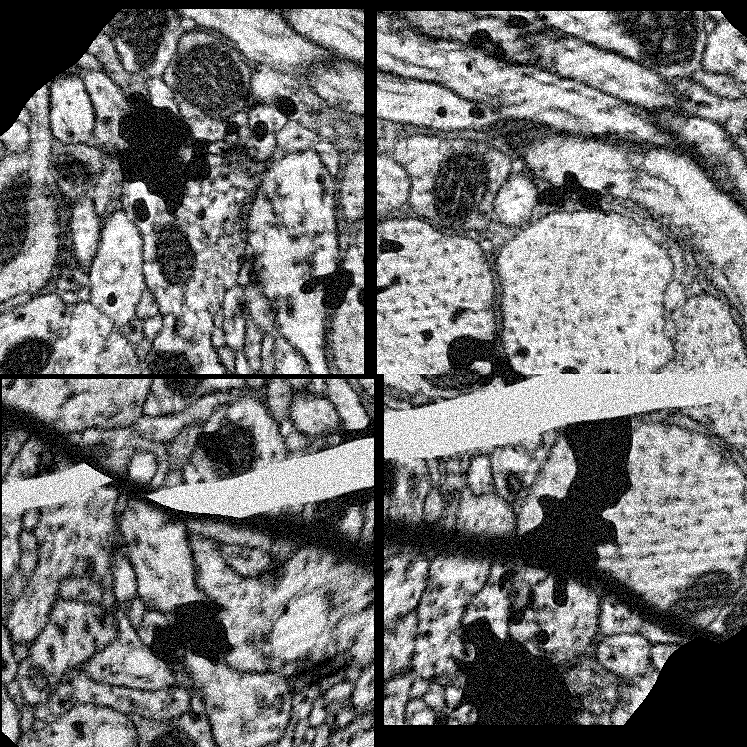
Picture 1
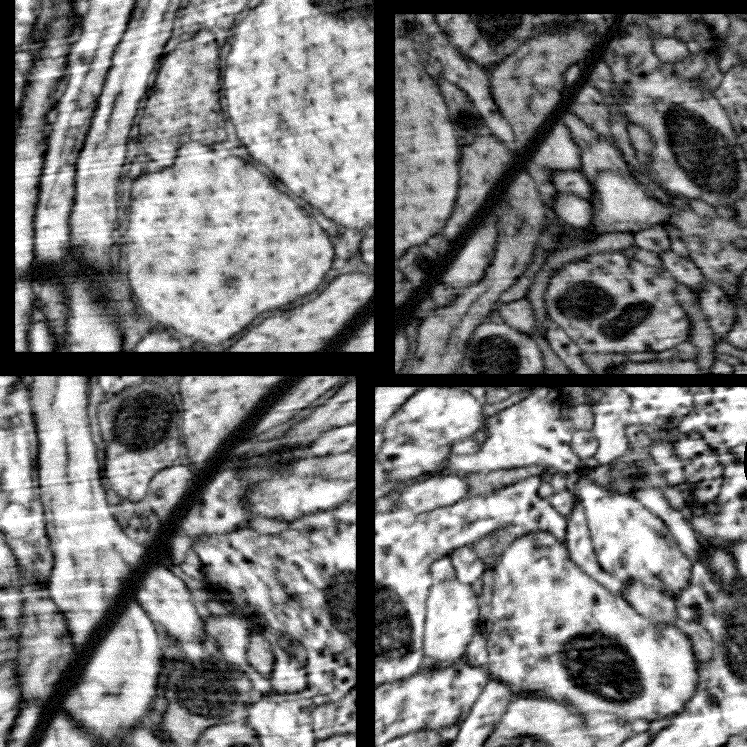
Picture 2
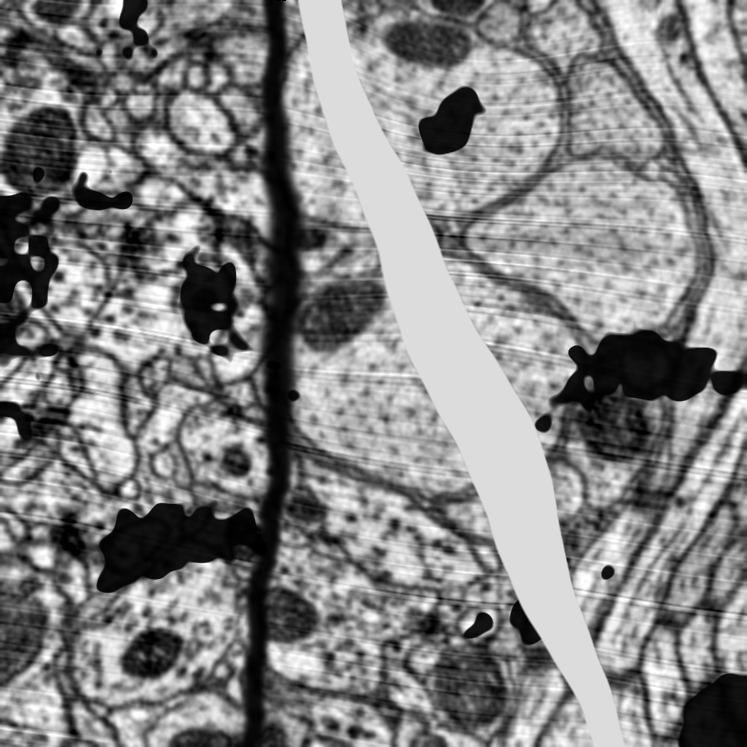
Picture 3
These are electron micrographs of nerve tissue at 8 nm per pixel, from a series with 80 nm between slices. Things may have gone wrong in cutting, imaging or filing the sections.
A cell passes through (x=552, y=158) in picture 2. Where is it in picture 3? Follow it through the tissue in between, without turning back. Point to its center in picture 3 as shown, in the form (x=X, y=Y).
(x=197, y=123)

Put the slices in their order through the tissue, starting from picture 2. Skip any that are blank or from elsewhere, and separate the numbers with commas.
2, 3, 1

